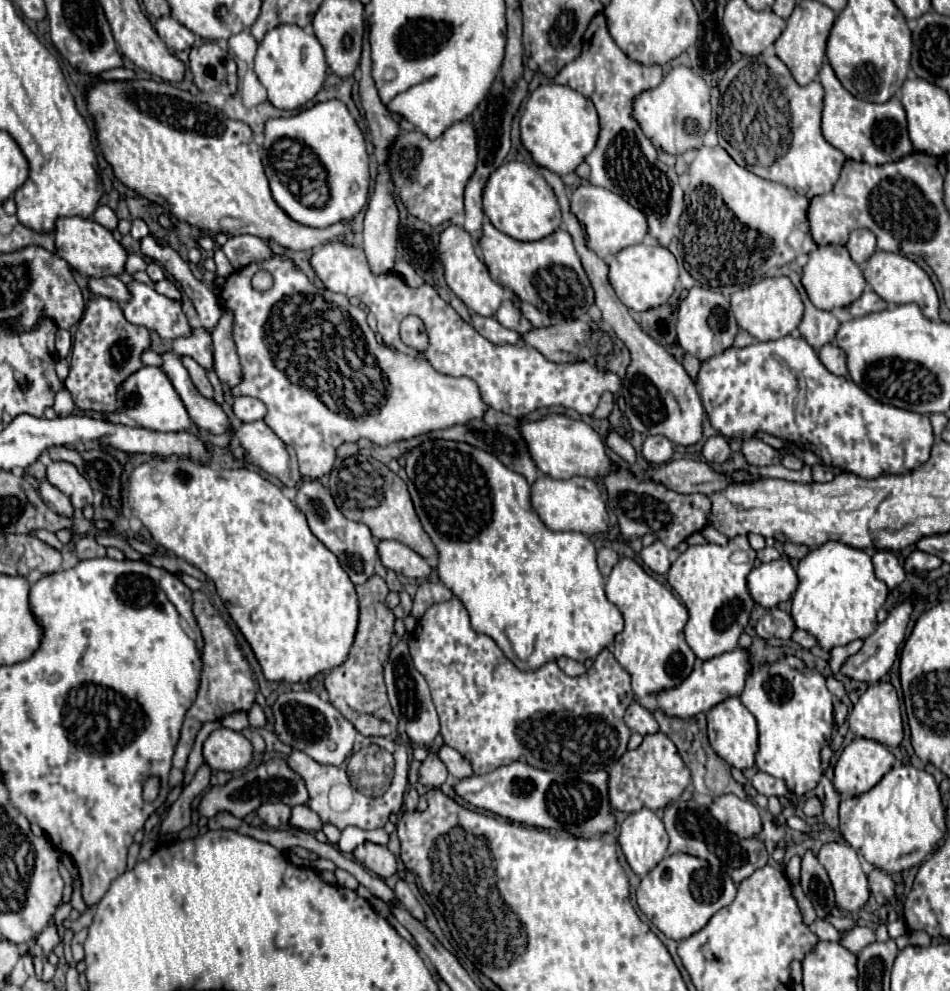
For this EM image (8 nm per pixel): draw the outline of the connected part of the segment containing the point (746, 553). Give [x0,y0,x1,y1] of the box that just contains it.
[668,535,756,661]

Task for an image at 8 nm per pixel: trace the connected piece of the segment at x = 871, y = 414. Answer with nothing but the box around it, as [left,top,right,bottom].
[696,335,934,479]

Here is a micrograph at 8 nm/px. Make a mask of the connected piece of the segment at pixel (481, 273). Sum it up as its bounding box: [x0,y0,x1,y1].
[440,225,506,315]

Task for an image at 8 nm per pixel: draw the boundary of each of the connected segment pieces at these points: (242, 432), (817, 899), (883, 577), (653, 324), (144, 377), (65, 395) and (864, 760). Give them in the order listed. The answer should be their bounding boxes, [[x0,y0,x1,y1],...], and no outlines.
[[236,423,300,487],[800,851,836,919],[872,551,906,589],[640,289,686,345],[118,367,192,433],[52,387,74,417],[834,739,896,795]]

